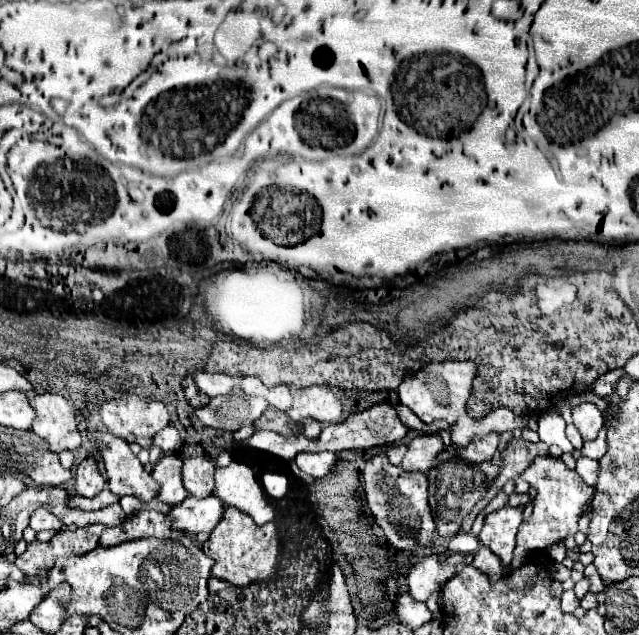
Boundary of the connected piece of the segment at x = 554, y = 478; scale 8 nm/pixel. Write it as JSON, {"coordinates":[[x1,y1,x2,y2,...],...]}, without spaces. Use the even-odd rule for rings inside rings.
{"coordinates":[[550,455,536,457,530,467,522,473,522,479,530,483,530,487,536,487,538,495,534,499,534,511,532,515,520,525,518,529,518,541,514,549,514,559,510,563,510,569,518,569,526,563,526,557,532,551,548,549,556,545,558,541,564,541,568,535,578,533,578,519,582,515,590,515,592,511,592,487,586,485,576,471,570,471,562,459,554,459]]}

